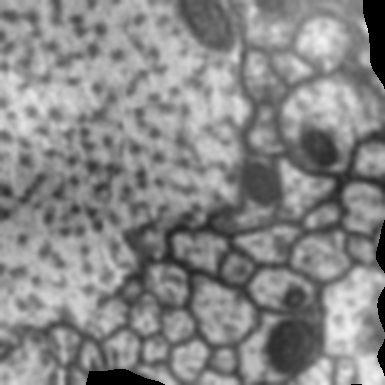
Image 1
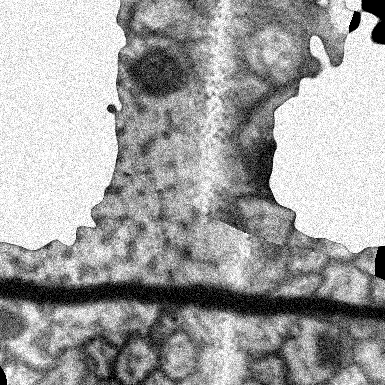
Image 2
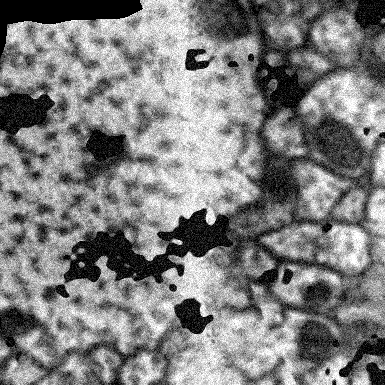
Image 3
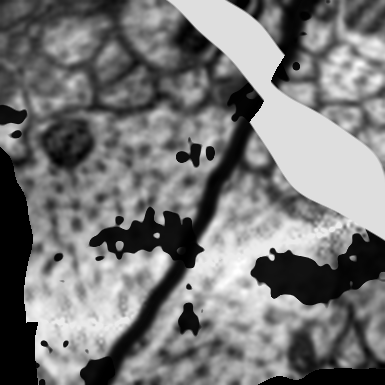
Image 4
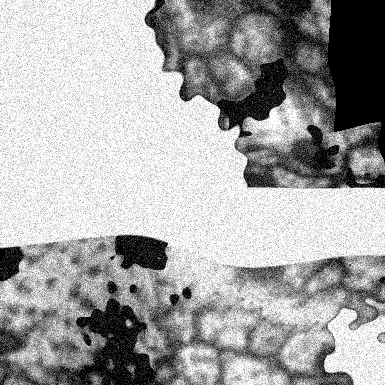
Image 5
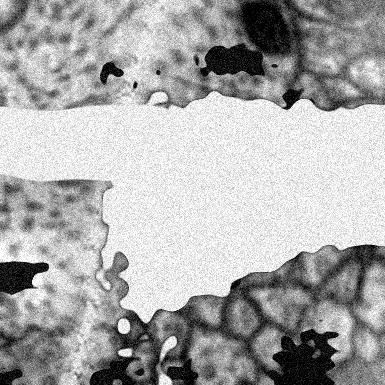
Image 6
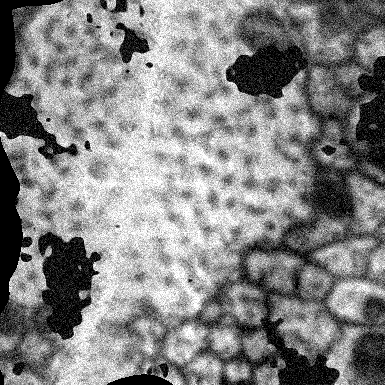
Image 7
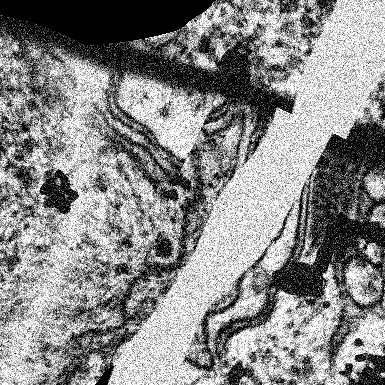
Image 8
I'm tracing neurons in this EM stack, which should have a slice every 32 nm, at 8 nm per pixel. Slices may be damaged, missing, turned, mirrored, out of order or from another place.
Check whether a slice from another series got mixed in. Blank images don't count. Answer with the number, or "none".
8

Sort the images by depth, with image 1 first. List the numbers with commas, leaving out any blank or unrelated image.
1, 5, 7, 4, 6, 3, 2

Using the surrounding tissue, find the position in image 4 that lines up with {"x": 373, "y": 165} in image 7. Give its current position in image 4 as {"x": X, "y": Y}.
{"x": 207, "y": 49}

